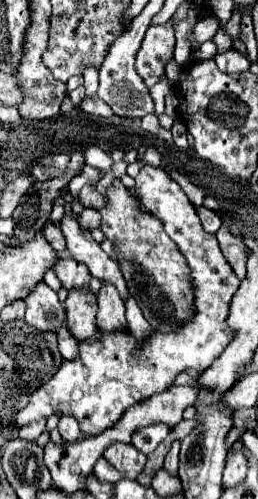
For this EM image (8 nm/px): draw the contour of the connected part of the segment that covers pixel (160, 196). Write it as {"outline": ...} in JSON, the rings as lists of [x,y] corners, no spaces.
{"outline":[[[146,165],[136,177],[134,195],[148,213],[162,221],[164,231],[186,257],[190,281],[194,285],[192,291],[196,313],[176,331],[152,331],[142,341],[136,341],[128,329],[116,331],[116,335],[102,335],[98,331],[92,335],[92,339],[78,341],[78,357],[70,361],[62,359],[62,367],[52,375],[52,379],[30,393],[28,405],[16,415],[18,427],[50,417],[58,411],[68,411],[68,415],[74,417],[80,427],[84,427],[84,435],[100,435],[104,429],[112,427],[130,405],[136,405],[150,395],[172,387],[176,375],[188,369],[208,369],[212,359],[220,357],[220,351],[224,351],[232,335],[236,335],[236,331],[228,327],[226,319],[232,295],[240,287],[240,279],[224,259],[216,235],[210,235],[202,229],[196,207],[188,201],[186,193],[176,181],[168,177],[162,167]]]}

